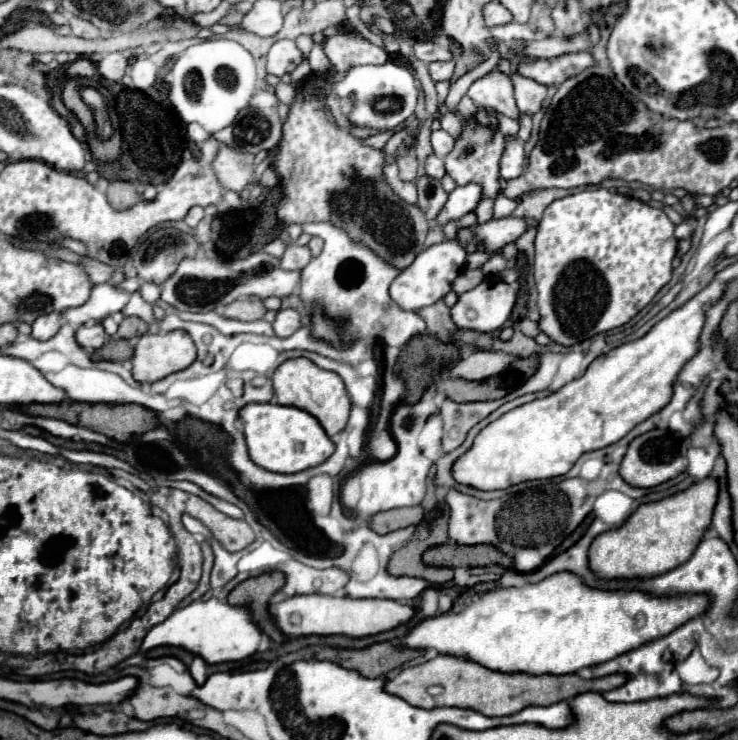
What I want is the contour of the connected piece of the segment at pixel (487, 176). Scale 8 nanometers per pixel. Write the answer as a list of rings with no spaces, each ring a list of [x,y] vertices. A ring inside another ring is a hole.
[[[480,107],[472,119],[464,121],[460,137],[456,137],[454,149],[446,155],[446,173],[458,183],[478,183],[482,185],[482,199],[496,199],[500,193],[500,157],[504,153],[504,143],[510,137],[516,137],[518,133],[518,121],[512,117],[506,117],[502,113],[496,113],[490,107]],[[490,117],[496,117],[496,125],[492,127]]]

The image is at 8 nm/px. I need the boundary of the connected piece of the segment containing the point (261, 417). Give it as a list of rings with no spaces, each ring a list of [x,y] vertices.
[[[248,403],[240,409],[250,459],[274,473],[300,473],[320,465],[334,453],[334,443],[322,425],[306,411],[278,403]]]

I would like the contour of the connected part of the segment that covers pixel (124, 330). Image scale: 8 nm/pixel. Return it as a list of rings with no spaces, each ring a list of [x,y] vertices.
[[[124,317],[124,321],[120,323],[116,335],[122,337],[122,339],[132,339],[132,337],[144,335],[146,331],[148,331],[148,325],[142,319],[138,319],[138,317]]]

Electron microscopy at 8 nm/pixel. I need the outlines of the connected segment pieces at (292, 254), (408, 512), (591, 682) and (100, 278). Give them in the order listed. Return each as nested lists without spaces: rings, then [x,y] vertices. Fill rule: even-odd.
[[[288,245],[284,255],[280,257],[280,267],[286,271],[302,271],[308,263],[310,263],[312,255],[308,247],[300,247],[300,245]]]
[[[414,505],[414,507],[406,507],[406,509],[390,509],[386,513],[378,513],[370,519],[370,529],[376,531],[378,535],[386,535],[390,531],[398,531],[410,525],[418,525],[418,521],[422,521],[424,517],[424,509]]]
[[[438,655],[422,665],[402,669],[396,677],[388,679],[384,689],[390,695],[402,697],[414,707],[434,709],[434,707],[460,707],[474,709],[486,717],[514,715],[528,705],[552,705],[564,699],[572,699],[586,691],[604,693],[620,687],[626,675],[606,675],[600,679],[580,679],[578,675],[526,675],[526,673],[498,673],[490,671],[474,661],[458,659],[450,655]]]
[[[86,257],[82,265],[84,265],[84,271],[88,273],[90,281],[96,283],[96,285],[98,285],[98,283],[108,283],[110,277],[112,277],[112,273],[114,273],[114,267],[106,265],[106,263],[102,263],[102,261],[90,259],[90,257]]]

